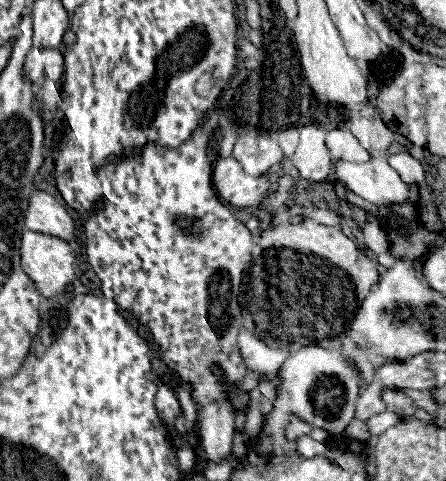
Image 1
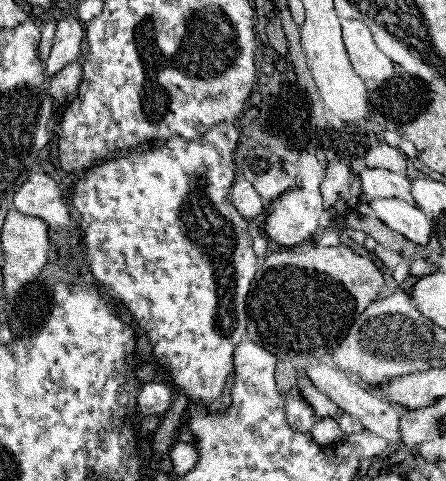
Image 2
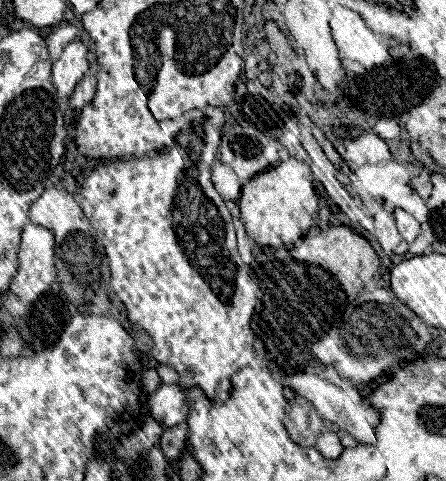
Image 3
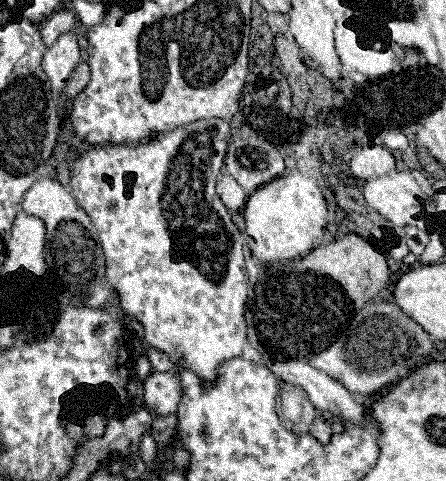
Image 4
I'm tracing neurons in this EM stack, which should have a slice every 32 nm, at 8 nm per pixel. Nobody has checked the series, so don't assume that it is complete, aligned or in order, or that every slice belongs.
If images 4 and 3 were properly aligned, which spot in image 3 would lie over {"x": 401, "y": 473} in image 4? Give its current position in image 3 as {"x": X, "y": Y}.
{"x": 394, "y": 461}

